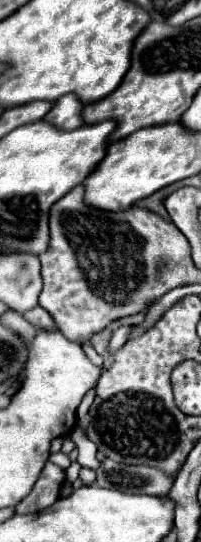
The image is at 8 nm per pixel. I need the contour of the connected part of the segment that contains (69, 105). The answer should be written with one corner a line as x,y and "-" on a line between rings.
67,94
65,98
59,98
53,108
45,114
43,120
47,120
49,124
53,124
59,130
75,130
79,128
81,122
81,102
77,102
77,98
73,98
73,94

